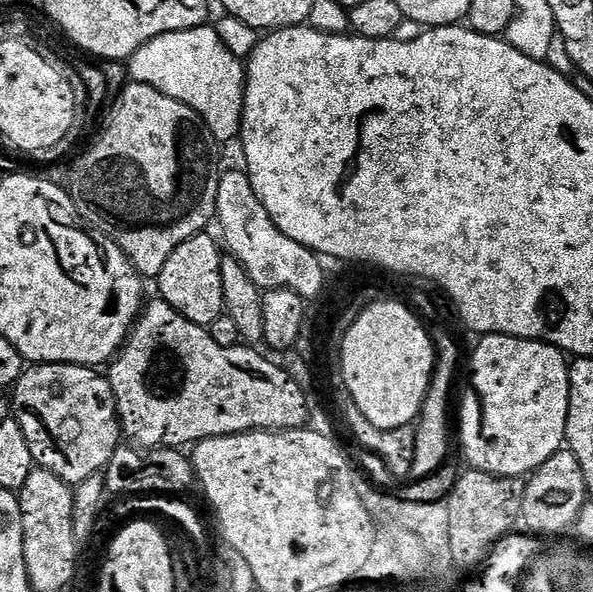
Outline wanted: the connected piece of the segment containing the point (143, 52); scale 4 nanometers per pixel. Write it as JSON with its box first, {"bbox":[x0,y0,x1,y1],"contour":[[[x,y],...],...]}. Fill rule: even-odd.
{"bbox":[129,24,247,141],"contour":[[[205,24],[200,29],[162,33],[145,43],[129,59],[132,82],[148,85],[197,111],[208,134],[219,141],[231,141],[243,128],[243,93],[247,70],[233,50],[227,49],[217,30]]]}

